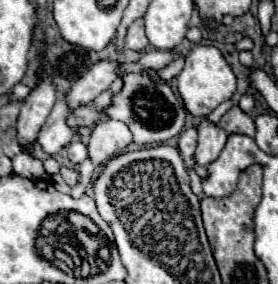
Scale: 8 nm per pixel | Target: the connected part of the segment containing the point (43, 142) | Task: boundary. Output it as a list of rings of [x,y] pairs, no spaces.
[[[60,96],[46,120],[46,124],[40,130],[38,144],[48,154],[58,154],[62,148],[66,148],[72,142],[74,128],[68,126],[68,116],[72,116],[72,108],[66,102],[66,96]]]

